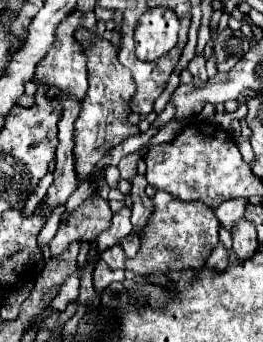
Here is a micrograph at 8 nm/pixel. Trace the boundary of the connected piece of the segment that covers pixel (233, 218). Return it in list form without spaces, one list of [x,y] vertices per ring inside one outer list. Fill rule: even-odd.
[[[237,198],[237,200],[225,200],[223,204],[219,204],[217,208],[213,208],[217,220],[227,228],[231,230],[231,226],[243,218],[243,212],[245,212],[245,206],[247,206],[247,200],[245,198]]]

